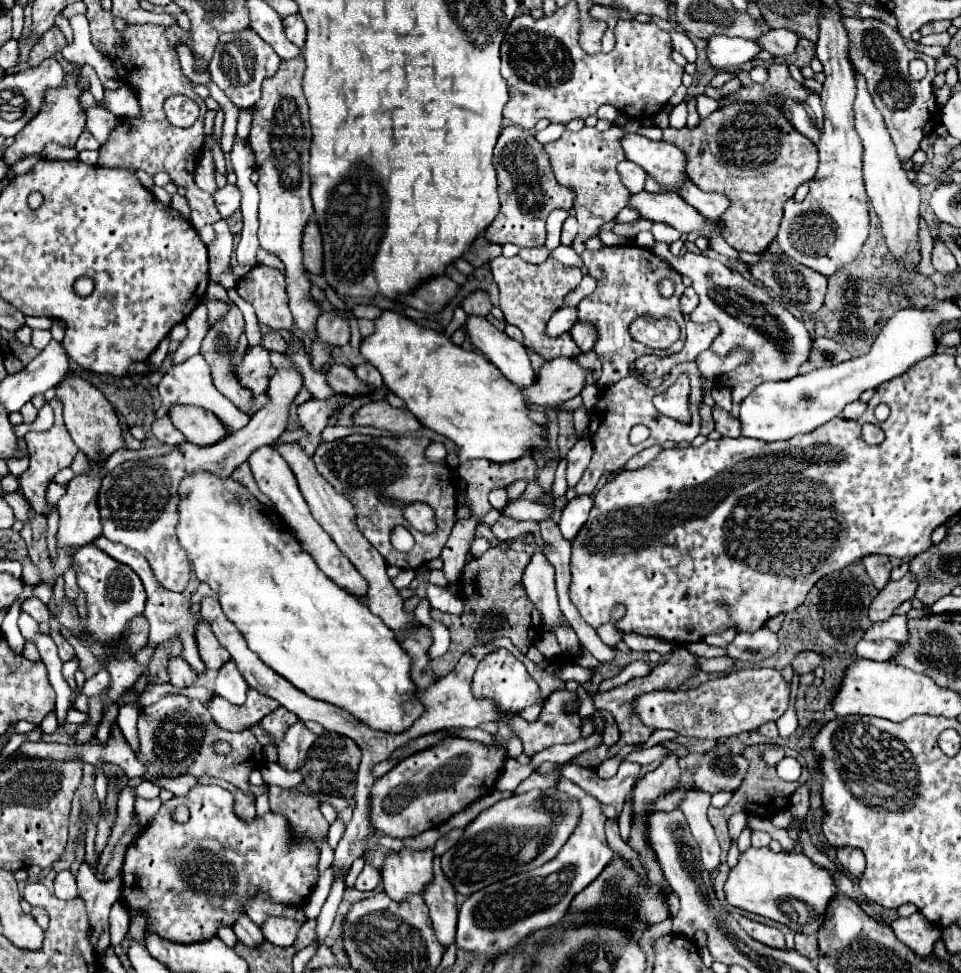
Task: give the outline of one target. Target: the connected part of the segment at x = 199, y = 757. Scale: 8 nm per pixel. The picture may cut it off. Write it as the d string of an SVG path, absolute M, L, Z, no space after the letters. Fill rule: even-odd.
M168 696L152 706L146 706L138 718L138 740L140 740L140 750L136 752L136 756L146 766L144 778L150 780L176 778L180 774L192 774L196 778L212 776L226 780L236 788L240 788L246 796L256 798L250 792L248 778L250 772L260 768L263 763L263 760L254 760L255 753L262 755L257 739L250 730L228 732L218 728L214 720L206 716L206 710L198 700L190 700L184 696ZM216 740L226 740L232 746L232 752L228 756L214 754L212 742Z

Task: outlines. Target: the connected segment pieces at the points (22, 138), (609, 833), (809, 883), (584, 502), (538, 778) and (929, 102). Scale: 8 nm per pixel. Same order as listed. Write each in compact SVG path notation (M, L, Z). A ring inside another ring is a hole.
M66 74L66 86L64 88L46 92L46 98L44 98L44 104L42 104L38 116L26 128L22 128L22 132L16 136L14 144L10 148L6 148L6 152L2 156L2 162L6 162L10 166L8 176L6 176L8 180L16 178L16 174L12 172L14 164L18 164L26 156L40 154L46 148L46 144L56 142L56 144L66 146L66 148L72 148L76 144L76 140L82 134L84 124L86 124L86 114L84 114L84 110L78 104L78 96L80 96L80 88L76 86L74 76L70 76L70 74Z
M609 819L607 821L608 825L605 828L606 840L608 845L613 850L613 852L618 852L621 856L624 856L631 864L642 874L642 866L638 860L638 855L634 850L632 850L620 836L618 821L614 819Z
M754 846L740 854L738 864L730 868L724 884L724 896L730 906L776 920L788 926L792 932L802 934L816 934L816 930L824 922L826 906L836 890L838 888L832 880L832 874L814 864L804 852L776 854L770 848Z
M574 496L566 508L562 510L562 518L560 518L560 532L566 540L572 540L580 526L586 522L588 512L592 508L592 498L590 496Z
M530 774L524 782L520 782L520 786L514 790L514 794L524 794L524 792L530 792L534 788L552 788L554 780L558 780L558 774L548 774L548 776Z
M844 18L844 28L850 38L850 62L856 70L866 76L868 90L876 108L882 112L888 132L896 144L898 158L908 160L918 148L920 140L932 134L940 126L940 110L932 94L932 80L936 76L936 60L910 50L902 34L890 24L876 18ZM912 58L922 58L928 64L928 74L922 80L914 80L908 74L908 62Z

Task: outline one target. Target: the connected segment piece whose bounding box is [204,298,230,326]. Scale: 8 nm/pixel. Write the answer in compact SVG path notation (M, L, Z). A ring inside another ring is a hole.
M206 298L204 304L206 304L206 310L208 310L208 326L212 326L220 316L224 316L230 310L230 304L226 304L224 300Z

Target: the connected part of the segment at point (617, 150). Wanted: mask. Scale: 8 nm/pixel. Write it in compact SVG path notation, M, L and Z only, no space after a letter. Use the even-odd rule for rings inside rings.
M584 126L578 132L566 130L562 138L544 146L550 156L550 164L556 180L574 192L574 210L576 212L600 212L600 226L614 220L614 216L626 206L630 192L620 182L616 172L616 164L624 160L624 152L620 146L624 130L612 126L606 132Z

